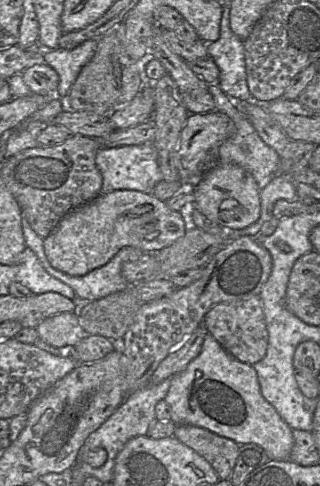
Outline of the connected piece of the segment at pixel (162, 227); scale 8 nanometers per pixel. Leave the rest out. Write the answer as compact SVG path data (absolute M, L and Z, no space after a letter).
M135 190L101 193L90 202L69 212L44 239L50 264L71 275L84 276L107 264L124 247L157 252L183 237L190 228L188 216L174 211L154 195Z

